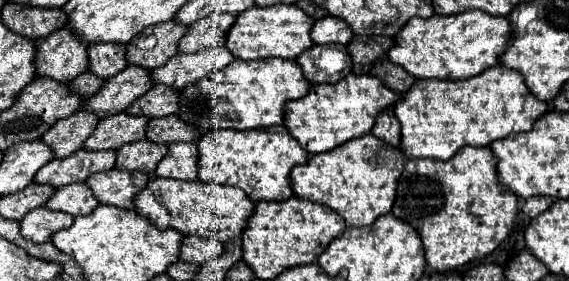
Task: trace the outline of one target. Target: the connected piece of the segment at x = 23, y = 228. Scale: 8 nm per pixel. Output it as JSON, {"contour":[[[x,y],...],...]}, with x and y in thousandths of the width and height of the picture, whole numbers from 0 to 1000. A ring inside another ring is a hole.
{"contour":[[[67,737],[35,786],[35,836],[60,865],[84,865],[98,822],[116,815],[127,794],[130,772],[120,758],[91,751],[84,737]]]}

